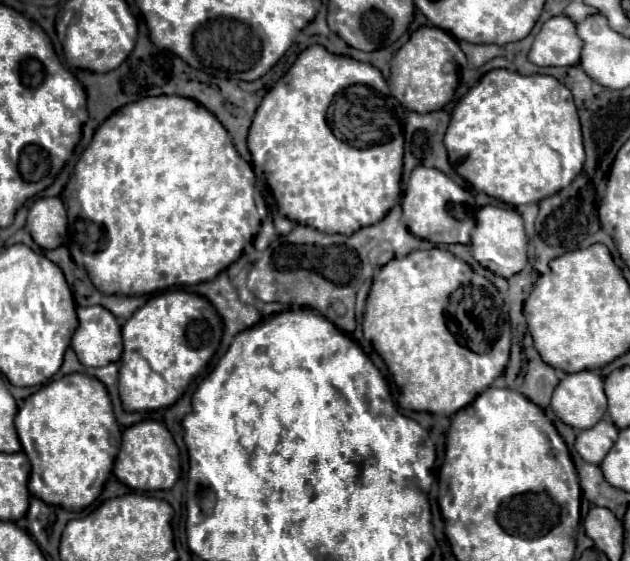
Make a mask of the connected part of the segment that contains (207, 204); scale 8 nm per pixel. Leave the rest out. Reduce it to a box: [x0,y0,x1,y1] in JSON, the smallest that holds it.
[60,95,261,295]

